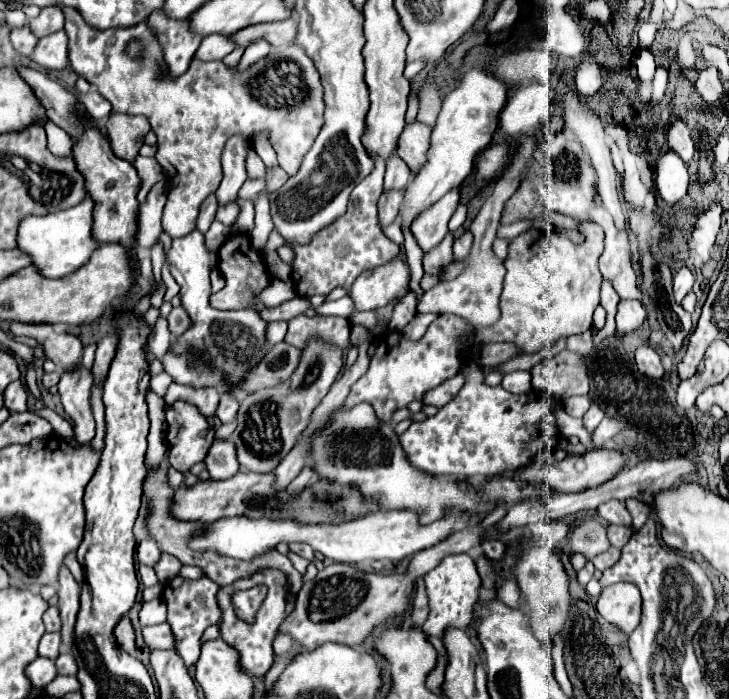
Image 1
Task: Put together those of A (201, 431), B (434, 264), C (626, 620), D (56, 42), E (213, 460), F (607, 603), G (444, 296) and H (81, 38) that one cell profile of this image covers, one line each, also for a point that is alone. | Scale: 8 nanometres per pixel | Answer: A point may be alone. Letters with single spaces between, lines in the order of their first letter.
A
B
C F
D
E
G
H

